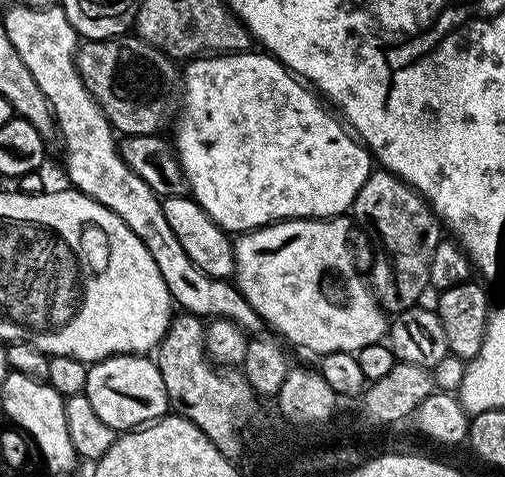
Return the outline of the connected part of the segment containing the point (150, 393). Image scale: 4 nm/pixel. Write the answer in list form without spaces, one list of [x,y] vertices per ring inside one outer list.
[[[116,353],[102,361],[92,362],[87,368],[87,387],[84,394],[95,407],[95,415],[118,431],[132,431],[155,421],[170,412],[167,387],[163,387],[163,375],[159,375],[156,360],[136,353]]]

